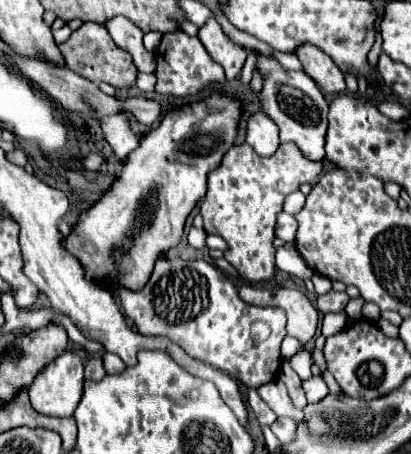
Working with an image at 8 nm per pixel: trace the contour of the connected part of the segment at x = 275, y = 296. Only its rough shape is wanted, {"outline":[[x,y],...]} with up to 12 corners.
{"outline":[[240,286],[254,306],[284,308],[288,334],[306,344],[318,328],[318,310],[296,288]]}

